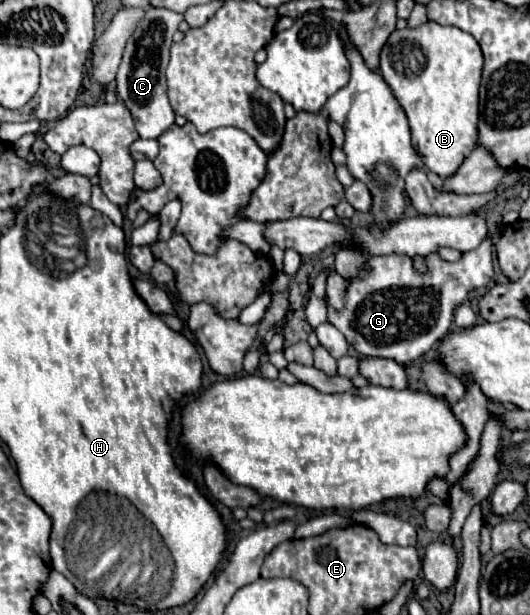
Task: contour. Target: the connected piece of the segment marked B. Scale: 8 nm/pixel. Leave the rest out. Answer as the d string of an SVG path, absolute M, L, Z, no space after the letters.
M425 22L419 28L395 30L383 46L379 72L407 114L419 158L441 178L453 176L477 148L481 68L483 54L477 40L453 26Z

